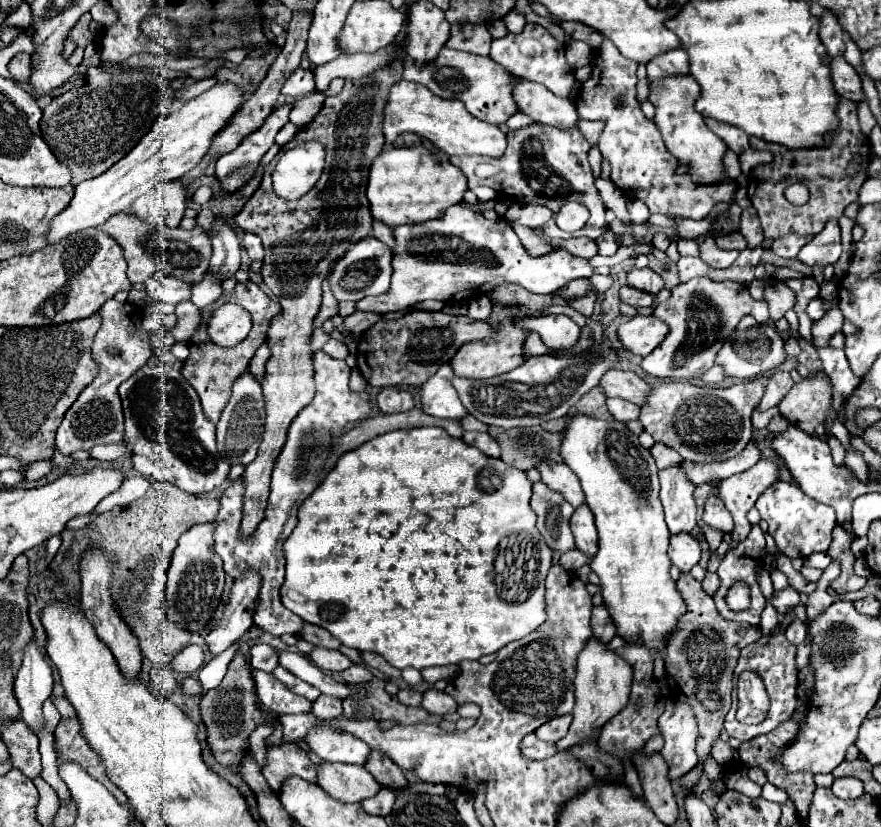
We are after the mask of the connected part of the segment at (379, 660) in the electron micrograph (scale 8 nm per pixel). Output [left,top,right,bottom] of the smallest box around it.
[363,652,401,680]

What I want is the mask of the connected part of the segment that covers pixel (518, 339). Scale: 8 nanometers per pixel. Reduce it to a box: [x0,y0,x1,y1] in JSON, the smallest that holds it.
[451,306,529,378]

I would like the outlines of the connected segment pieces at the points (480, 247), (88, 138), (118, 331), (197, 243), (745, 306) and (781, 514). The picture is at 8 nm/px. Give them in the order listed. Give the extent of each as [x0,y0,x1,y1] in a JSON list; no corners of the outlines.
[[357,204,593,314],[41,66,173,186],[57,298,151,456],[97,212,211,284],[641,276,769,382],[755,480,837,558]]

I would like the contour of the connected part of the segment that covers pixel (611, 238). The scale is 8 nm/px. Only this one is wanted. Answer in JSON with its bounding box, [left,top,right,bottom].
[595,230,617,256]

